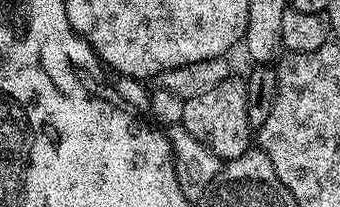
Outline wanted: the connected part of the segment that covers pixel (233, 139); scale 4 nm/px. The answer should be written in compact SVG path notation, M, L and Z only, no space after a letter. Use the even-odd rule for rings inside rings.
M230 78L212 90L185 101L180 124L224 162L239 158L251 148L251 129L247 122L247 86L244 79Z

